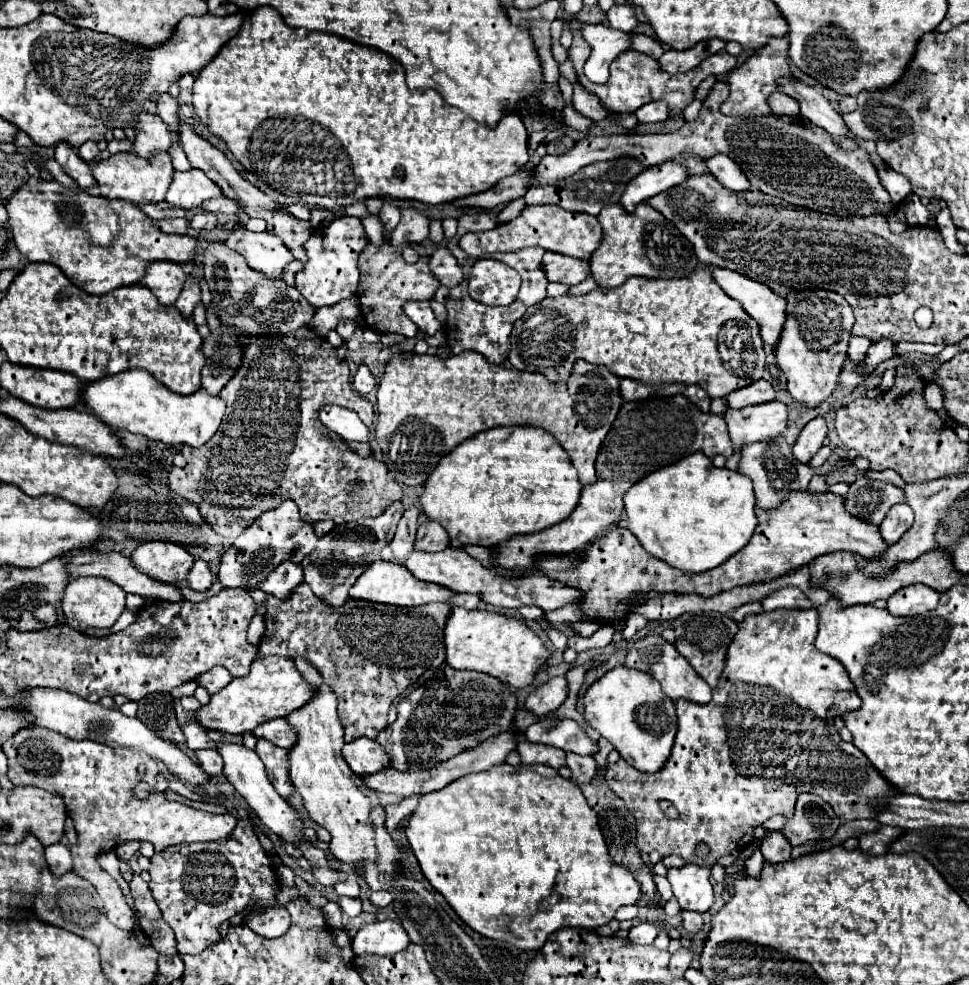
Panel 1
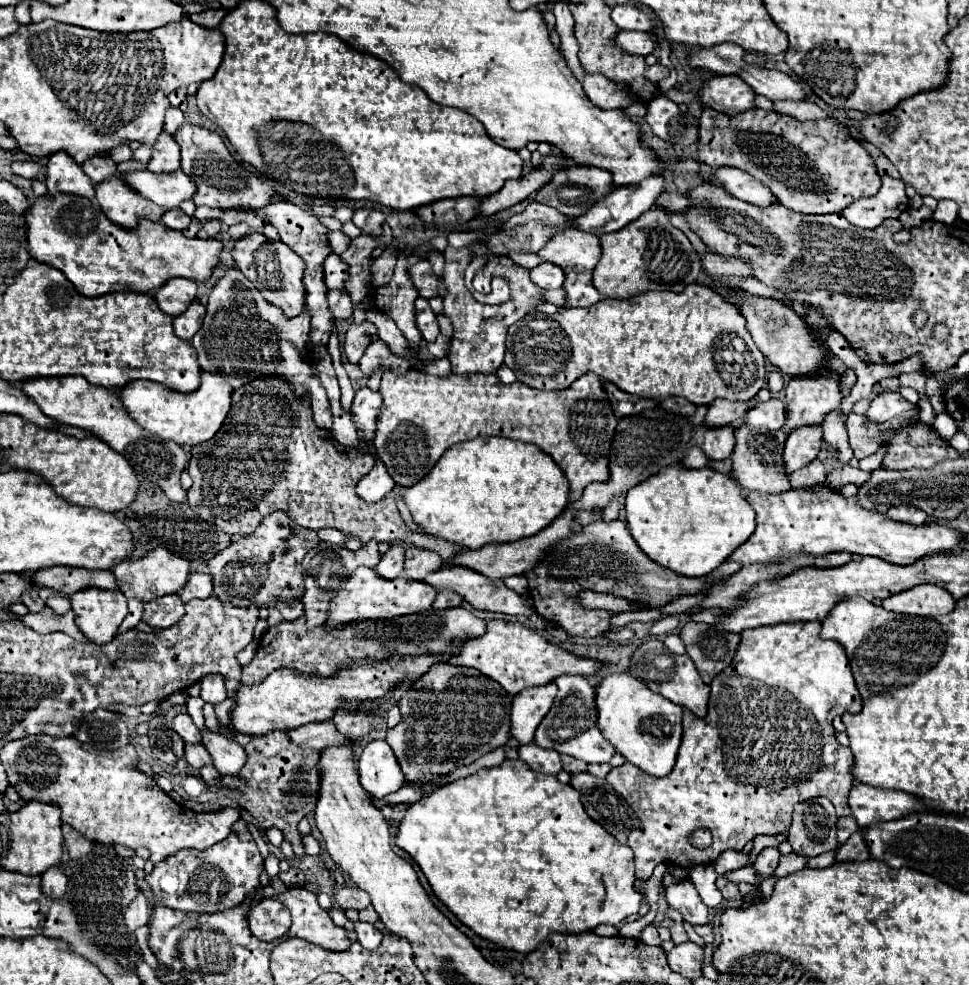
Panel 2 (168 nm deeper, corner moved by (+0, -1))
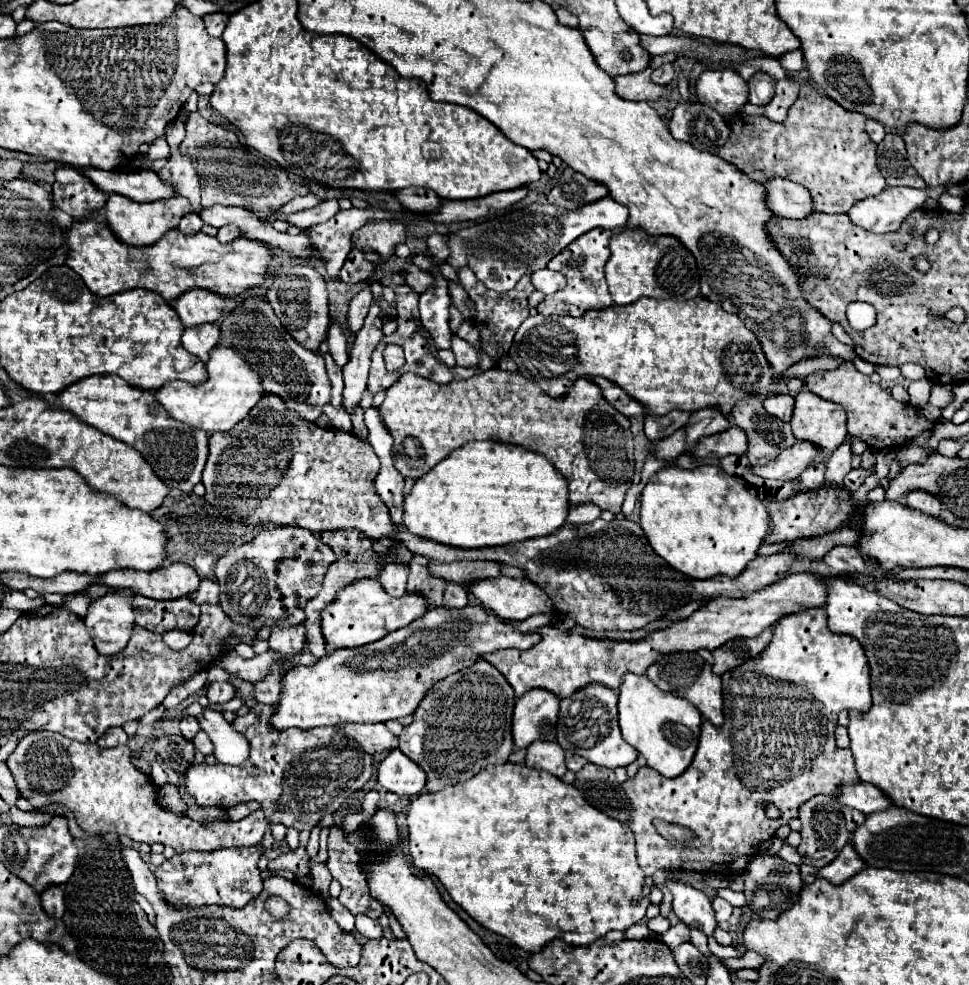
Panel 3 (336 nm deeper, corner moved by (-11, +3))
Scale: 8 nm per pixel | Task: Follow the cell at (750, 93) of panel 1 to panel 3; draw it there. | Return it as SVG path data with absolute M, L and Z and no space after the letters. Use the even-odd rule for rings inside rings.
M704 70L696 82L696 100L716 108L718 114L736 114L738 108L748 100L748 86L734 70Z

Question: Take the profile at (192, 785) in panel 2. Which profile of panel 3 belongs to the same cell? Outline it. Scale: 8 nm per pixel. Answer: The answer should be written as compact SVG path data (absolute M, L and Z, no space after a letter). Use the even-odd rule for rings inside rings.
M257 703L250 708L246 716L238 716L232 726L236 732L240 732L250 742L250 754L240 766L228 766L228 764L194 764L186 776L184 786L186 792L196 800L198 806L216 806L216 808L232 808L240 802L256 800L262 806L262 812L270 824L284 824L286 828L296 830L310 830L318 824L318 820L324 814L338 812L356 790L362 790L368 780L374 774L374 756L364 752L356 740L342 734L338 726L326 726L326 728L312 728L308 732L300 728L288 728L288 730L276 730L270 726L270 716L277 710L276 705Z

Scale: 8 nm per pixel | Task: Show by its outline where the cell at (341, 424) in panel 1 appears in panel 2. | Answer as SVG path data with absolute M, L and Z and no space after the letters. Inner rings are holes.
M229 268L211 290L207 316L199 332L193 336L193 346L197 350L201 368L211 374L225 376L225 380L233 388L243 386L251 378L281 376L283 380L289 380L297 388L297 392L305 394L307 390L311 396L315 424L329 430L333 424L333 416L325 388L317 378L315 366L309 364L303 356L305 350L311 346L309 320L311 316L307 312L295 318L287 318L279 306L263 298L261 290L257 290L251 280L243 276L241 270Z

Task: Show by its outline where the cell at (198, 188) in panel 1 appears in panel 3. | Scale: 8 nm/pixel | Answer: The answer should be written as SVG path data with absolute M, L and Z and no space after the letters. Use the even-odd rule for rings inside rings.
M86 168L82 174L108 196L120 194L134 202L154 202L174 196L174 192L168 190L162 180L158 180L156 172L100 172L96 168Z

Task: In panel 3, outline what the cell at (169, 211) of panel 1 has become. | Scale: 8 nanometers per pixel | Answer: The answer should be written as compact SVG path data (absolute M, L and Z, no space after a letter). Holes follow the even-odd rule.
M188 214L188 216L184 216L184 220L180 220L178 230L186 232L186 236L190 236L190 234L200 232L200 228L202 228L202 226L204 226L204 222L202 222L196 214Z

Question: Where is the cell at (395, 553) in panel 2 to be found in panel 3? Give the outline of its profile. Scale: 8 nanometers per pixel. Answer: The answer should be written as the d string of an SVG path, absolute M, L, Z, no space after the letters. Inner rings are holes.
M386 564L378 576L382 588L398 598L406 592L406 580L408 580L408 568L400 568L400 564Z

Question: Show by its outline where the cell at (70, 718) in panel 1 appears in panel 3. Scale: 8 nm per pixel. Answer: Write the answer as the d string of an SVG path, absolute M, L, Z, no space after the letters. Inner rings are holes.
M110 728L96 744L100 744L100 748L112 748L112 746L118 746L118 744L126 744L128 736L122 728Z

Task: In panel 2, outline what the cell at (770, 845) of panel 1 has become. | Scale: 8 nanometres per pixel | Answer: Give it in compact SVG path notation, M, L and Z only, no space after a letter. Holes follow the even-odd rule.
M765 848L759 856L757 856L757 860L755 860L755 870L757 870L757 874L761 876L761 880L765 880L767 876L771 876L773 872L775 872L775 868L777 868L777 864L779 864L779 850L777 848Z

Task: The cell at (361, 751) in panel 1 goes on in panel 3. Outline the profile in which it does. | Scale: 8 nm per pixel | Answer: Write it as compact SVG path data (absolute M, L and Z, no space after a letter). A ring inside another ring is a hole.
M396 750L380 762L378 784L398 796L416 796L424 792L426 772L406 754Z

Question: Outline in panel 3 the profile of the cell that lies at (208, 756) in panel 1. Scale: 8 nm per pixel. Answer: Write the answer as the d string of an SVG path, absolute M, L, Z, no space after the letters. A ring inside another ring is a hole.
M200 730L194 738L192 738L192 744L206 756L206 754L212 754L214 752L214 748L212 748L212 742L210 742L210 738L208 738L208 734L204 732L204 730Z

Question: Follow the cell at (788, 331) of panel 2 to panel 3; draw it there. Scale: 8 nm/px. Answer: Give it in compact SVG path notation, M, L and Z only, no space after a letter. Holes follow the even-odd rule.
M844 362L838 370L832 372L808 376L806 388L824 400L840 404L848 416L848 434L864 440L866 444L870 444L868 448L876 452L890 450L904 440L914 440L922 432L934 430L934 424L926 420L922 410L910 404L896 402L880 384L874 384L868 376L860 374L852 362Z

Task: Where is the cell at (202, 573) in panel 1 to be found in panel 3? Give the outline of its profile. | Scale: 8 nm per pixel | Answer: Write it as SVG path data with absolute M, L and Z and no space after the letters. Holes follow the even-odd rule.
M202 580L200 588L196 590L196 594L190 596L190 600L198 606L200 604L218 604L218 596L220 596L218 584L212 582L212 580Z

